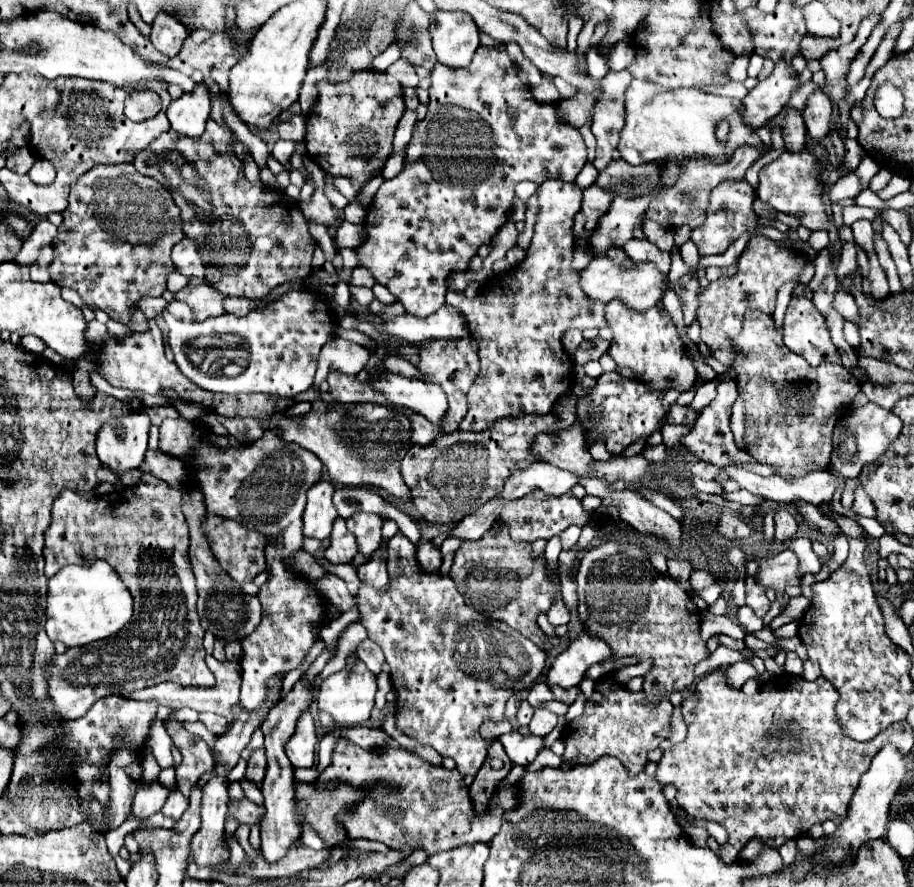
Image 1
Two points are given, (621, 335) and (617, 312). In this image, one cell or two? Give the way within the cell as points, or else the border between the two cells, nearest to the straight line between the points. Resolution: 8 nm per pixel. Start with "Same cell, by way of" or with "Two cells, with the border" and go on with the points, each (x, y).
Same cell, by way of (613, 323)

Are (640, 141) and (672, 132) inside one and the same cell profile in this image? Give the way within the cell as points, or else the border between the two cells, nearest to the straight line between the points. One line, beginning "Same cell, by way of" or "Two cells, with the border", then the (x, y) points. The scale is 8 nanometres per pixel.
Same cell, by way of (656, 130)

